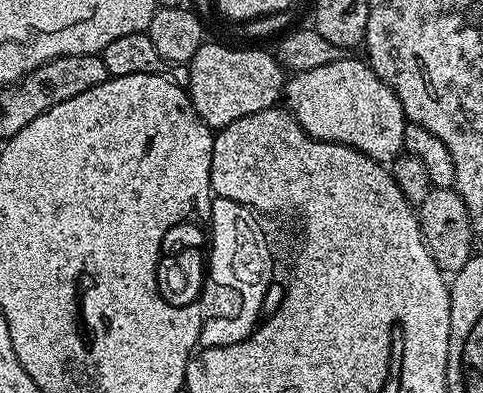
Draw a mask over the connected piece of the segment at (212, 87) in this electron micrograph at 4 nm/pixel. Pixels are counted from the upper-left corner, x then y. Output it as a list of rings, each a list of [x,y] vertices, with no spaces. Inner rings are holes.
[[[207,41],[189,66],[191,76],[186,90],[197,113],[212,129],[222,129],[241,117],[276,106],[285,91],[285,71],[272,52],[270,55],[267,51],[242,51]]]

